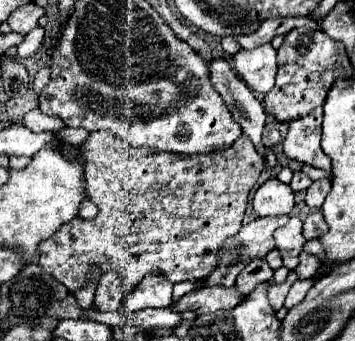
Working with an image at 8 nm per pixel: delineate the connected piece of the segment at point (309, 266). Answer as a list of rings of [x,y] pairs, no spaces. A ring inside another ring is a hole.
[[[301,252],[299,260],[301,260],[301,262],[299,262],[299,266],[295,268],[297,276],[299,276],[299,278],[313,278],[313,276],[317,274],[319,266],[321,266],[319,258],[317,258],[317,256],[313,256],[313,254],[307,254],[307,252]]]

